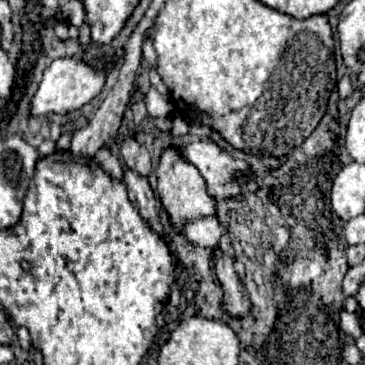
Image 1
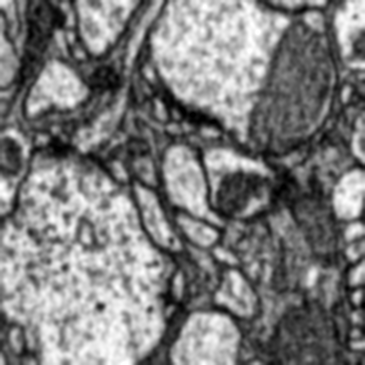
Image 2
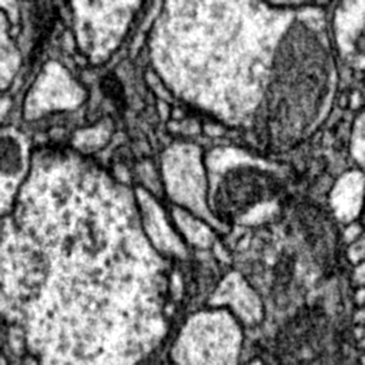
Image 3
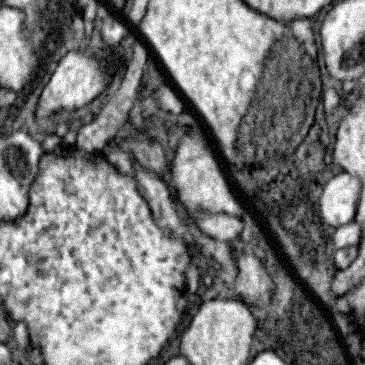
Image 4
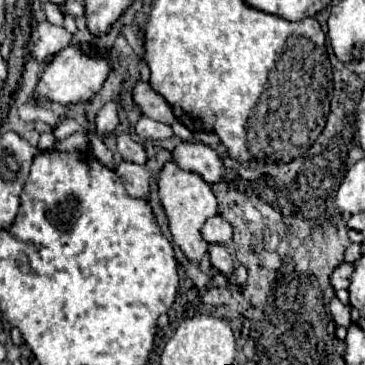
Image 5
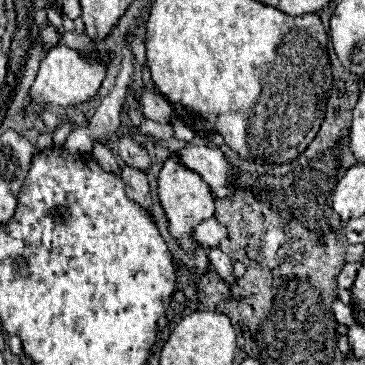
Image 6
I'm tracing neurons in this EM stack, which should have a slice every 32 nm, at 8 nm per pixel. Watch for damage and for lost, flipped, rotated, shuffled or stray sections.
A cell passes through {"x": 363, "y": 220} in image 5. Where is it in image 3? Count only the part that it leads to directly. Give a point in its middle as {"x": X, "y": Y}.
{"x": 355, "y": 230}

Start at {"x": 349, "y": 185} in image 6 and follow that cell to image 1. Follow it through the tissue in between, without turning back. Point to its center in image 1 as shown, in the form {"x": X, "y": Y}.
{"x": 350, "y": 193}

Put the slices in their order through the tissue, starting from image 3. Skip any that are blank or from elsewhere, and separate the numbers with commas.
3, 2, 4, 1, 6, 5

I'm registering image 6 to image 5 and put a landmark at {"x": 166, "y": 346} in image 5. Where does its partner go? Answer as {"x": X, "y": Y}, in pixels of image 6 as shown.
{"x": 163, "y": 347}

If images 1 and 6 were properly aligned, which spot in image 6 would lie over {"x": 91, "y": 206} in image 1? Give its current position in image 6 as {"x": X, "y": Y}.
{"x": 87, "y": 201}

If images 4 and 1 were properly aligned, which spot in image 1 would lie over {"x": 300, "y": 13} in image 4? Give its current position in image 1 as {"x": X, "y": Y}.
{"x": 318, "y": 7}

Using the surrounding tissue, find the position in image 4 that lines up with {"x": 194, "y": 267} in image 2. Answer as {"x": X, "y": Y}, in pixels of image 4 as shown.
{"x": 209, "y": 259}

